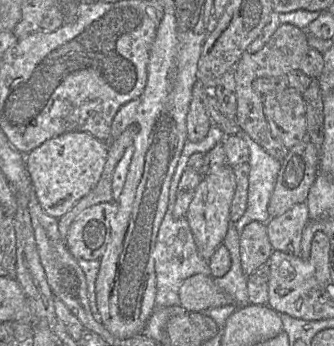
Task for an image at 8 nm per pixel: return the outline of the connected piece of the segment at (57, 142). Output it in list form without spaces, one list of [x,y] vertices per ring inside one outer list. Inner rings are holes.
[[[66,132],[25,155],[25,165],[43,210],[59,219],[98,183],[108,155],[108,144],[87,132]]]

